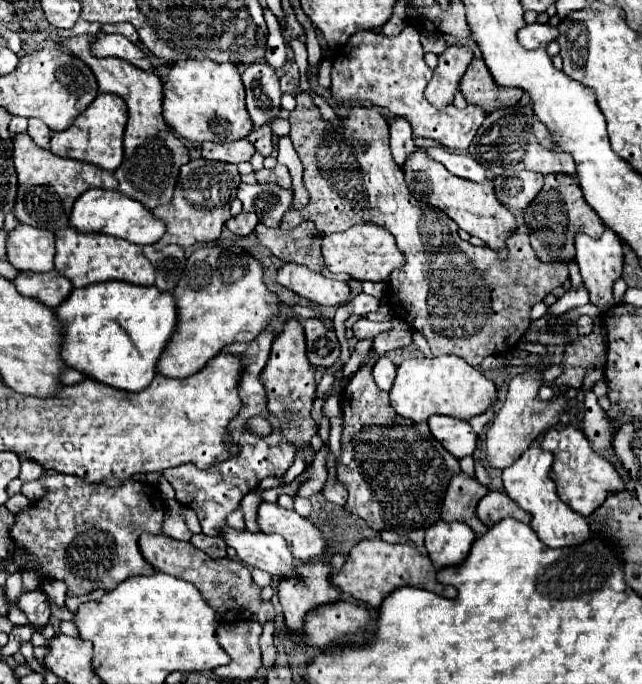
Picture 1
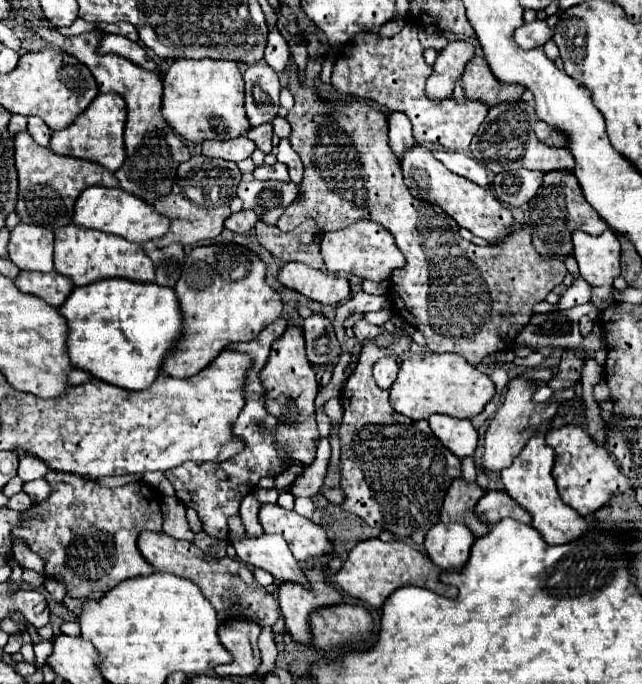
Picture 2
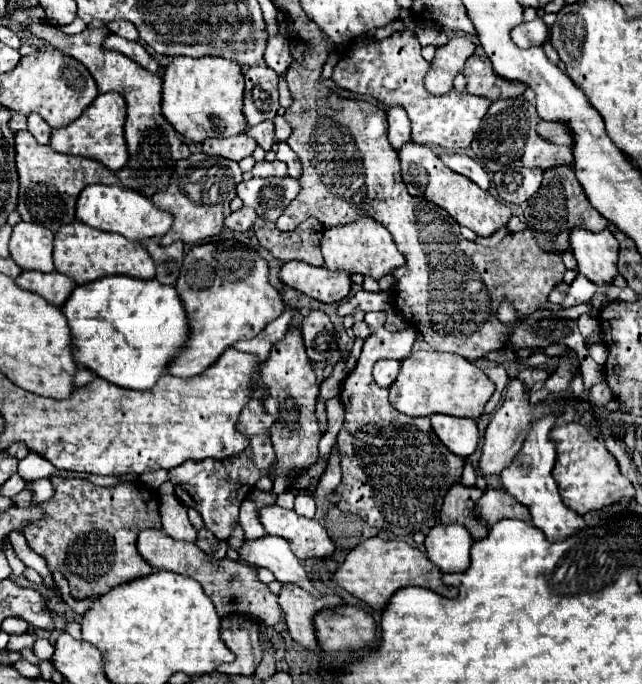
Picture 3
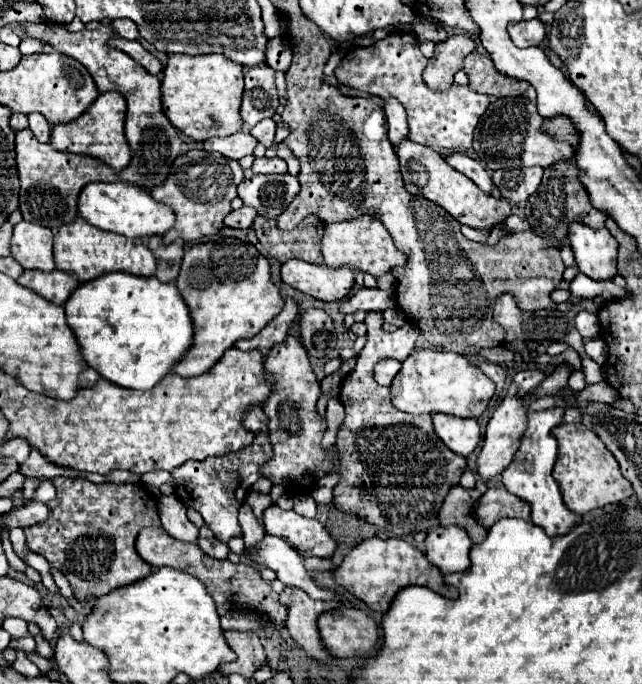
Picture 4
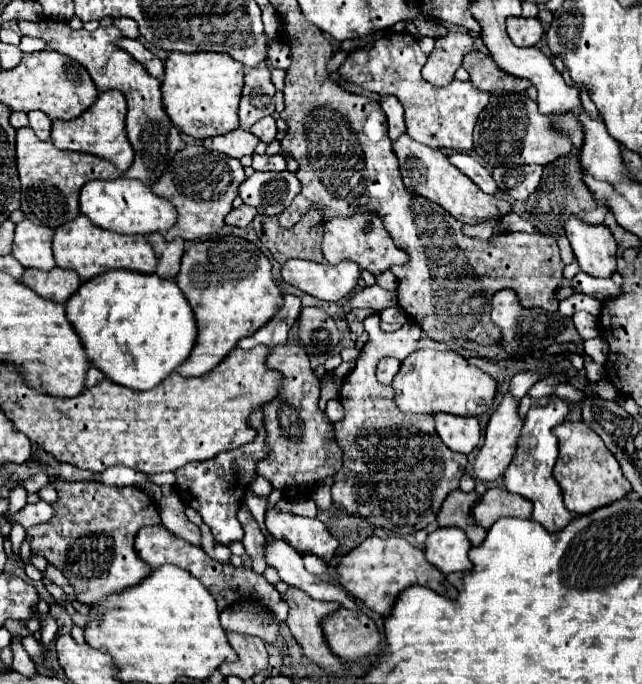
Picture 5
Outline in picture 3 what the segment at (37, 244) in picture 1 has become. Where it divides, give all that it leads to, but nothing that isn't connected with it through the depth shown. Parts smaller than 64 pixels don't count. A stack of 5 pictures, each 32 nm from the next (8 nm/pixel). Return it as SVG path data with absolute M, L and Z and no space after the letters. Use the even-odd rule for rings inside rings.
M20 222L12 230L10 258L22 270L54 272L52 240L54 240L54 234L48 228L44 228L40 224Z

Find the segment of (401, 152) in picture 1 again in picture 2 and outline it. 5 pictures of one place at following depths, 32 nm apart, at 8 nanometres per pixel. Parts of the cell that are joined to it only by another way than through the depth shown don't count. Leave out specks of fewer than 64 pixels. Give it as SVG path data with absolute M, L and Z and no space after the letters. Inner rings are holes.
M392 112L388 122L390 122L390 146L392 146L392 152L398 156L398 160L402 160L404 152L416 144L414 138L412 138L410 120L402 112Z

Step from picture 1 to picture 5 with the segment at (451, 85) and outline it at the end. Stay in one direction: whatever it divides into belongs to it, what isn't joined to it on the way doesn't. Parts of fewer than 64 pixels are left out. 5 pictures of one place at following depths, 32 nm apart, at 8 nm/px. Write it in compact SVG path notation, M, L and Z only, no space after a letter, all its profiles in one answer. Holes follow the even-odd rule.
M450 32L444 38L438 38L422 70L424 80L432 86L448 86L454 80L454 72L462 66L462 58L472 50L474 40L466 32Z

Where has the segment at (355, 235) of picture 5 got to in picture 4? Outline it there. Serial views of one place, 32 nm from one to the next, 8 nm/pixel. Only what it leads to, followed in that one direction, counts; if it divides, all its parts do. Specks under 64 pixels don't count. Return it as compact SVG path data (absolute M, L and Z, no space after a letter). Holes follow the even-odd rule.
M358 216L358 218L348 220L348 222L326 224L324 238L322 238L322 256L324 256L324 262L332 268L350 266L358 272L372 274L374 278L384 276L394 266L406 264L406 256L394 246L392 236L382 226L382 222L376 220L374 216Z

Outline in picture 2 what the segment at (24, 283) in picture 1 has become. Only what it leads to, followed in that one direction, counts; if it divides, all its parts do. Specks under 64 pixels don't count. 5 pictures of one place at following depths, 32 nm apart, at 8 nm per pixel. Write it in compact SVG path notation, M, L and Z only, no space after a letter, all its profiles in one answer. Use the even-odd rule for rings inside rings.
M56 270L42 274L42 272L20 272L14 284L24 292L42 298L44 302L52 304L54 308L62 306L68 294L72 292L74 284L70 278L58 274Z

